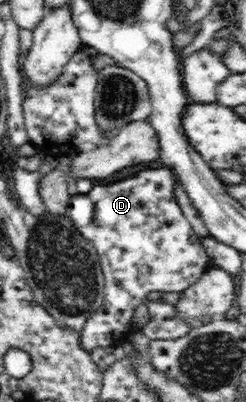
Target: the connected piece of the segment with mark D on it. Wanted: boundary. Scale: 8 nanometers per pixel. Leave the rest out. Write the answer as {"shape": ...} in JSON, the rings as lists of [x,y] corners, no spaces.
{"shape":[[[162,166],[142,170],[136,177],[122,179],[112,185],[96,185],[88,193],[71,196],[66,216],[72,220],[74,227],[82,232],[84,238],[94,242],[105,279],[102,307],[92,312],[79,333],[83,350],[91,353],[98,347],[106,348],[108,343],[112,343],[113,338],[129,333],[134,325],[132,315],[138,305],[146,303],[145,297],[150,291],[182,291],[190,287],[201,275],[209,257],[201,242],[202,237],[193,230],[192,224],[176,202],[176,180],[174,173]]]}

